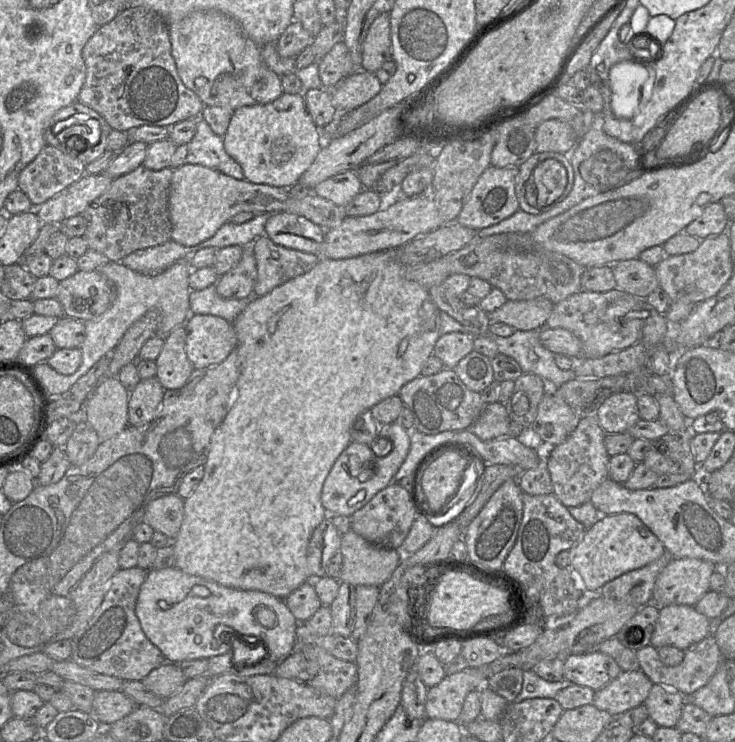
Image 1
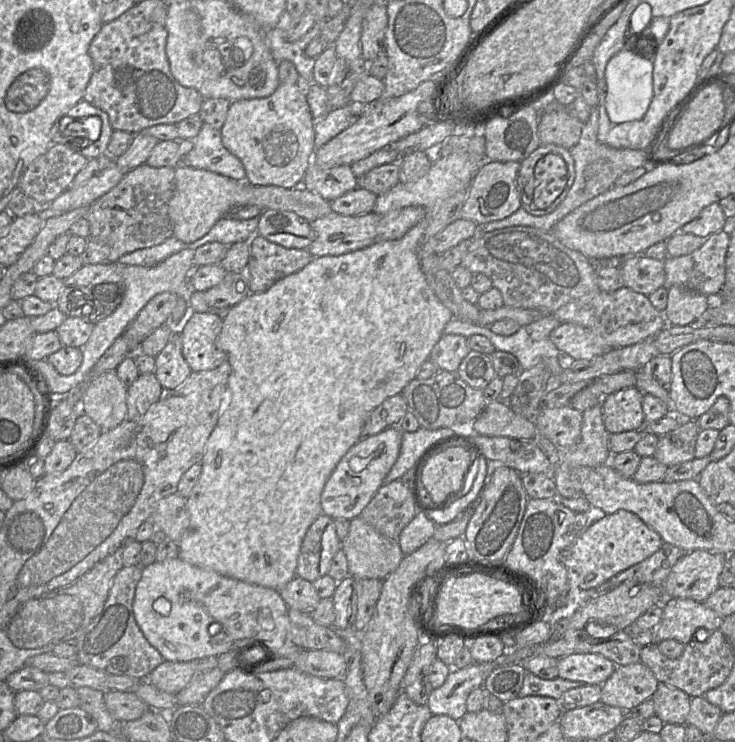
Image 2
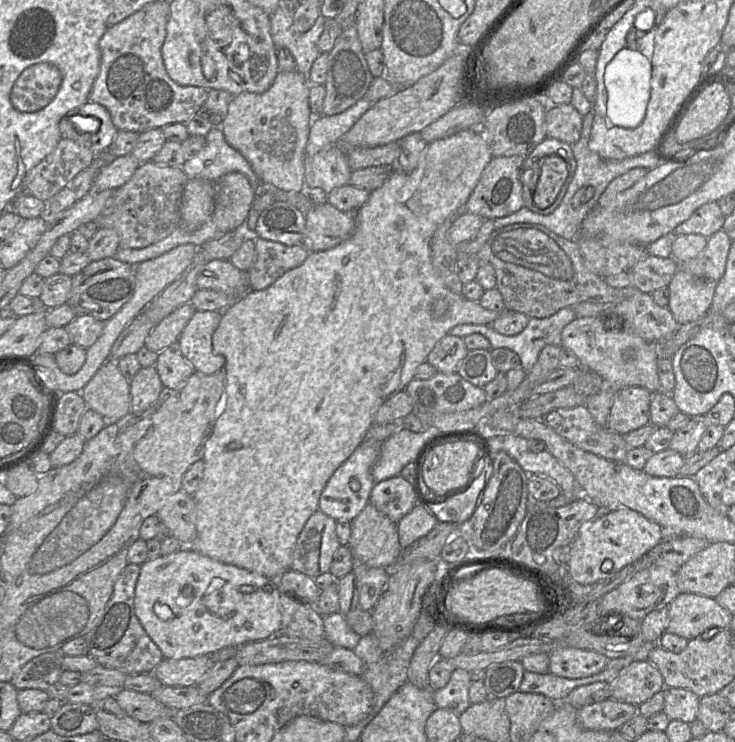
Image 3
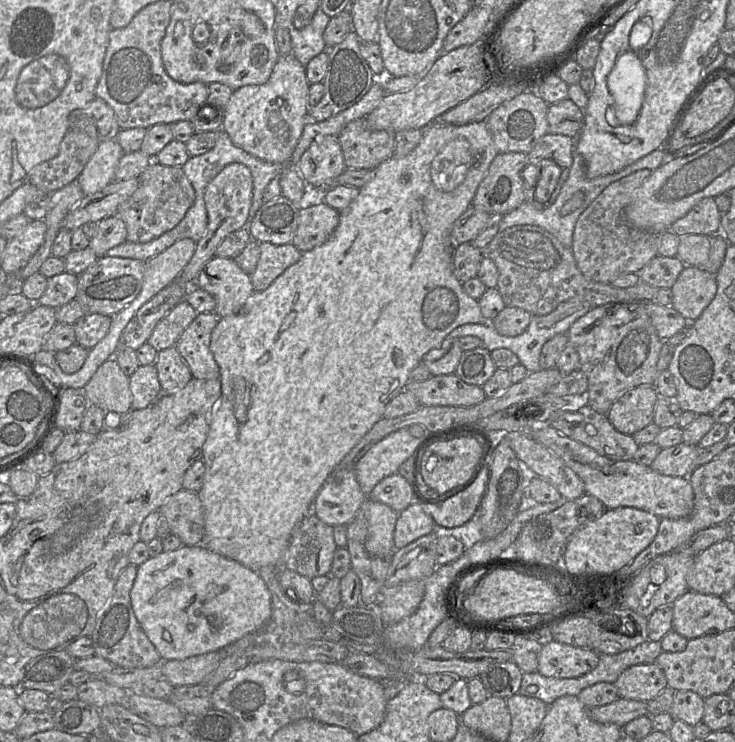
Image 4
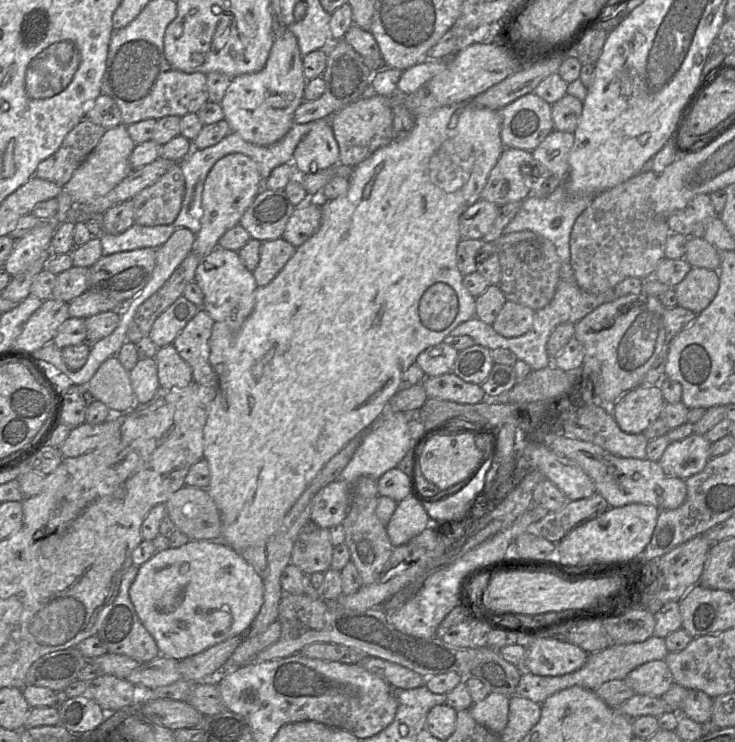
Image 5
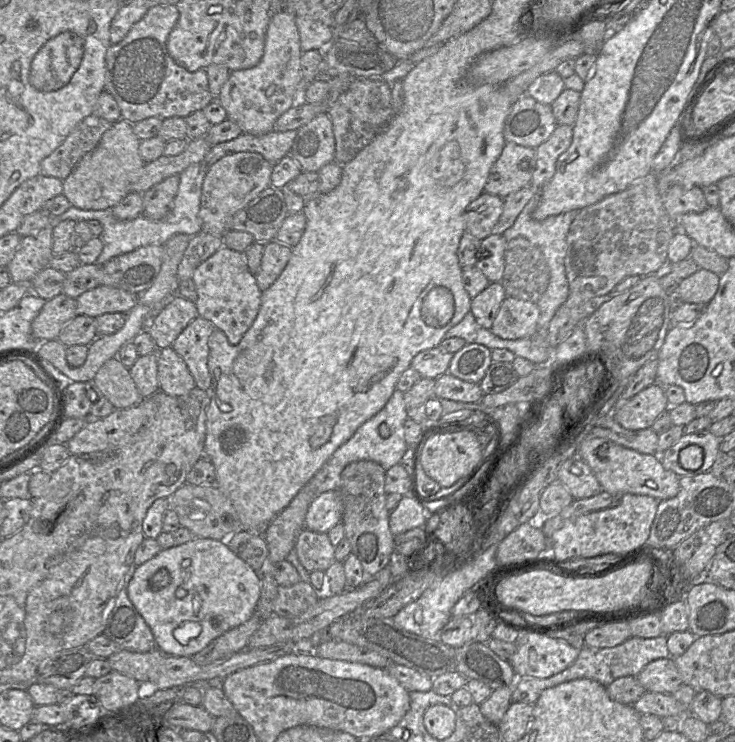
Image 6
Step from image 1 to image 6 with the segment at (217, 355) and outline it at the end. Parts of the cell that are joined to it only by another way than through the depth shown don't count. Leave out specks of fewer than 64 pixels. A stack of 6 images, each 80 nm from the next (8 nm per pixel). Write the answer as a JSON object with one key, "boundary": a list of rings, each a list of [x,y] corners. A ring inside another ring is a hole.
{"boundary":[[[198,316],[180,333],[172,348],[186,363],[197,388],[207,391],[211,386],[208,369],[209,338],[215,327]]]}

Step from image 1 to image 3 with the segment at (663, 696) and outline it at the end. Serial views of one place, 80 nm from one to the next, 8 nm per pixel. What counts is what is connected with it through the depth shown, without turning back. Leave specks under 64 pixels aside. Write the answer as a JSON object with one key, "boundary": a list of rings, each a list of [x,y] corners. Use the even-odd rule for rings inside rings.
{"boundary":[[[683,688],[663,689],[663,712],[670,720],[681,720],[691,724],[697,719],[700,697],[691,690]]]}

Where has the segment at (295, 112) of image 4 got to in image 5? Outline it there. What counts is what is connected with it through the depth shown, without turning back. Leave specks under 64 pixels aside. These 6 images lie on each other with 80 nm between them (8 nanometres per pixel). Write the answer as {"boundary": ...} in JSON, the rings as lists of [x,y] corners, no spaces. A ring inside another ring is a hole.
{"boundary":[[[287,29],[282,36],[274,39],[267,63],[261,71],[232,78],[220,104],[223,108],[224,120],[229,124],[231,133],[240,135],[245,141],[259,146],[272,145],[281,140],[293,127],[295,111],[305,101],[306,85],[303,57],[297,38]]]}

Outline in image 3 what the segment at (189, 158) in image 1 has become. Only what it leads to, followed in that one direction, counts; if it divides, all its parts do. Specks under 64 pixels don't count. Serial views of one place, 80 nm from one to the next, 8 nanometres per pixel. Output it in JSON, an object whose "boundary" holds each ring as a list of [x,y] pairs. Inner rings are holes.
{"boundary":[[[221,126],[213,127],[205,138],[206,143],[201,151],[186,160],[181,167],[189,179],[199,178],[215,184],[225,174],[239,172],[244,174],[258,191],[262,188],[247,159],[227,143]]]}

